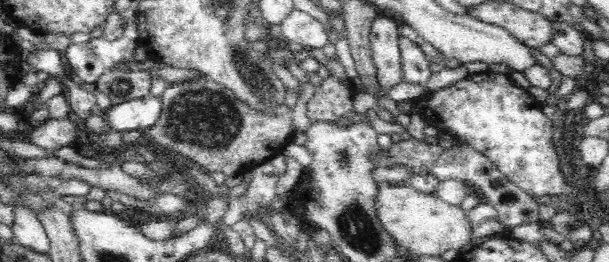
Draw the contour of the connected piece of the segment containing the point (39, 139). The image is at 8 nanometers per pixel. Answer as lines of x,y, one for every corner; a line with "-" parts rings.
68,118
47,119
35,125
27,142
53,153
54,150
71,145
75,140
75,132
75,124

